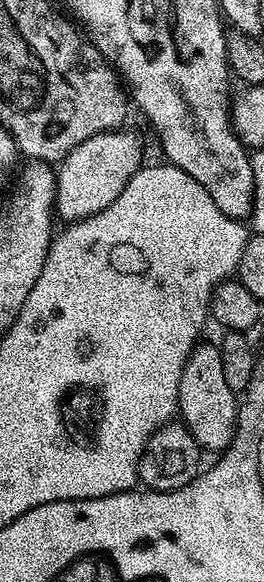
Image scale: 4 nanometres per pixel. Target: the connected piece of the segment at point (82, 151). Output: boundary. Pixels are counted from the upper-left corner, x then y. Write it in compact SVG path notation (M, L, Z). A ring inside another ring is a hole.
M109 132L95 134L90 140L82 140L78 148L64 155L64 161L59 163L56 170L56 204L55 213L65 219L65 223L78 222L89 218L102 208L114 204L126 188L126 184L141 169L140 142L132 134L125 132Z

